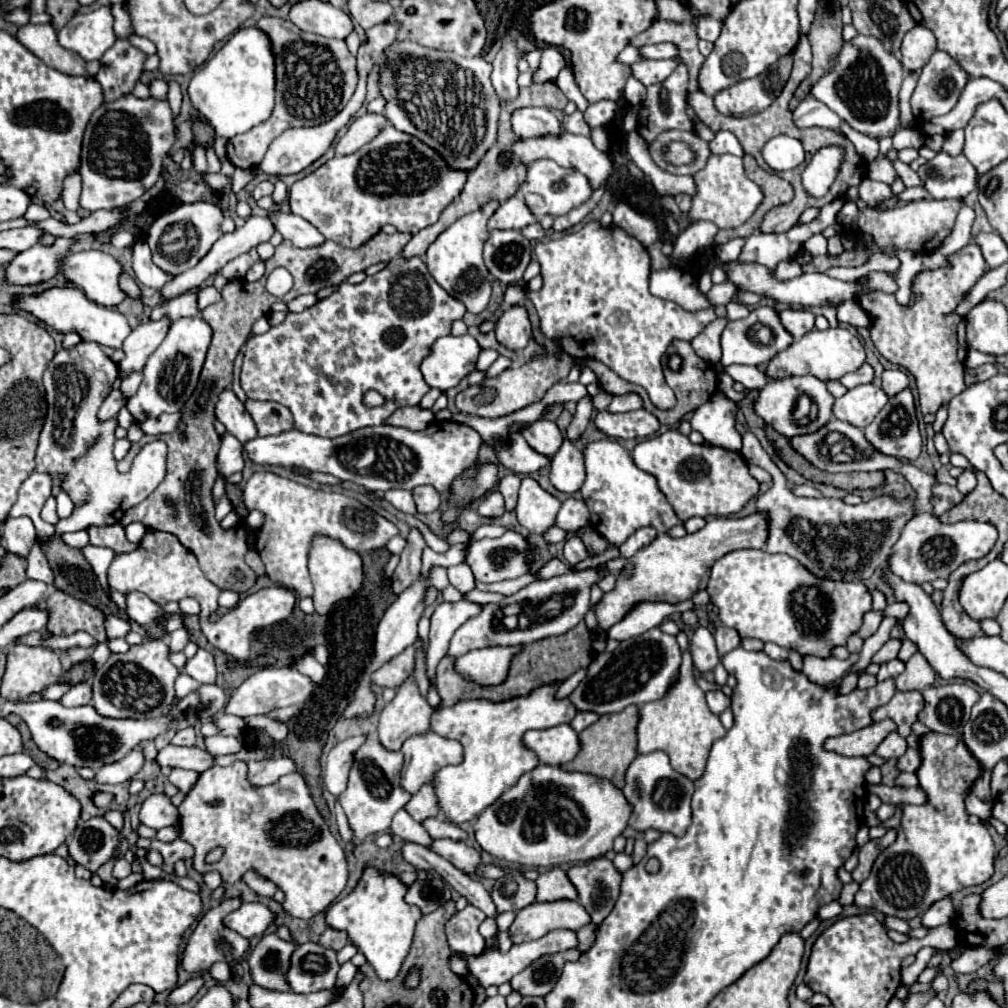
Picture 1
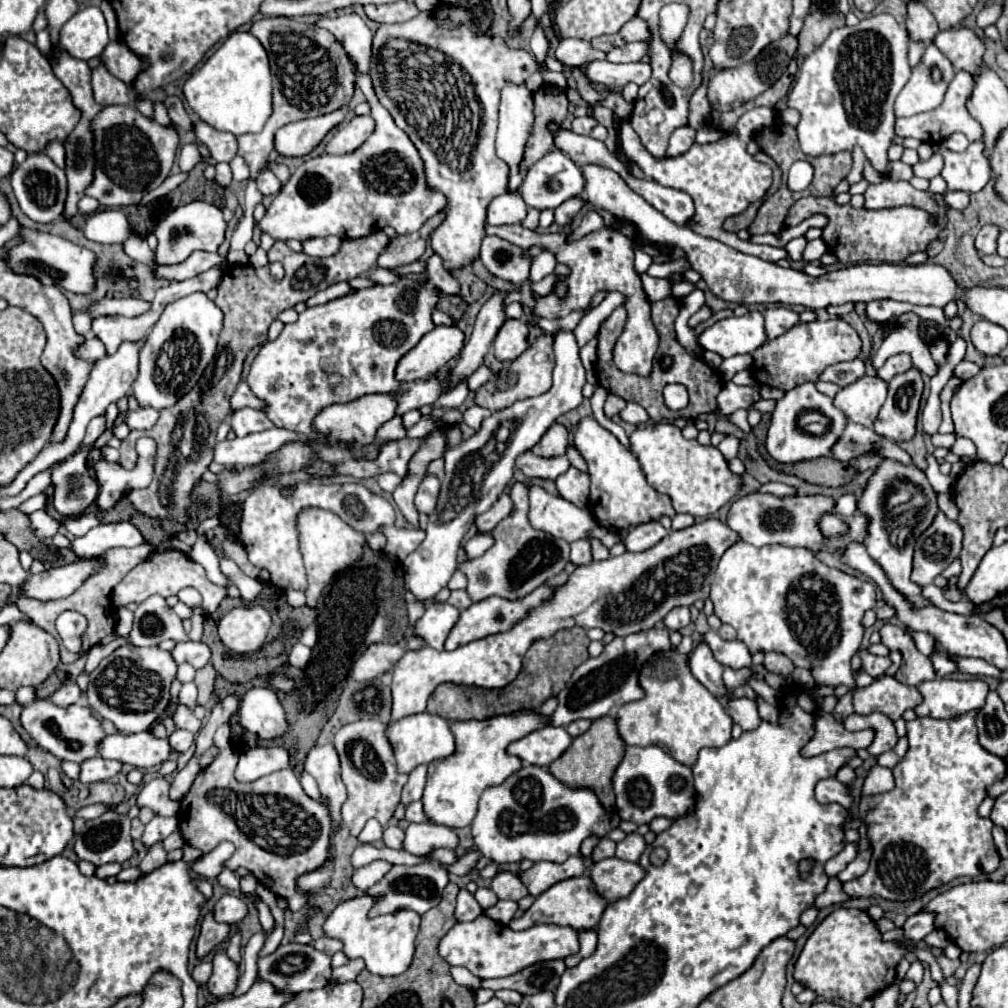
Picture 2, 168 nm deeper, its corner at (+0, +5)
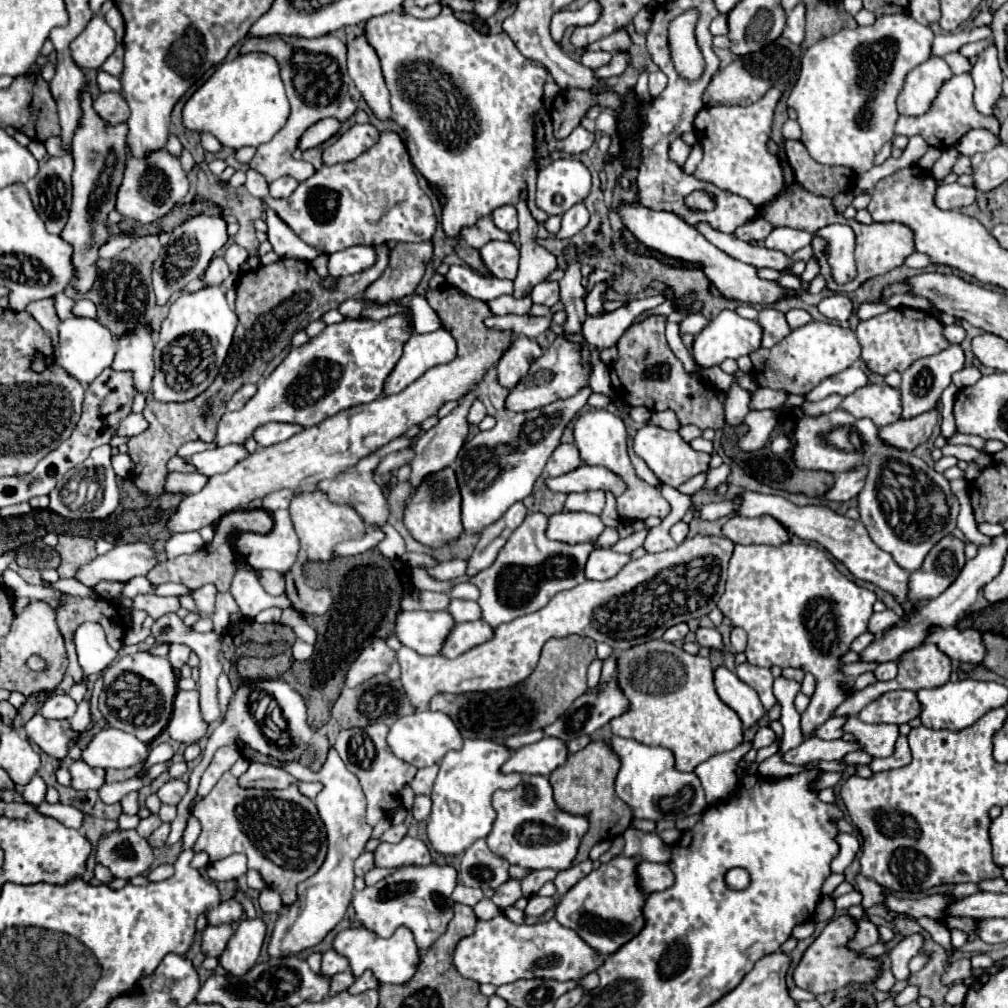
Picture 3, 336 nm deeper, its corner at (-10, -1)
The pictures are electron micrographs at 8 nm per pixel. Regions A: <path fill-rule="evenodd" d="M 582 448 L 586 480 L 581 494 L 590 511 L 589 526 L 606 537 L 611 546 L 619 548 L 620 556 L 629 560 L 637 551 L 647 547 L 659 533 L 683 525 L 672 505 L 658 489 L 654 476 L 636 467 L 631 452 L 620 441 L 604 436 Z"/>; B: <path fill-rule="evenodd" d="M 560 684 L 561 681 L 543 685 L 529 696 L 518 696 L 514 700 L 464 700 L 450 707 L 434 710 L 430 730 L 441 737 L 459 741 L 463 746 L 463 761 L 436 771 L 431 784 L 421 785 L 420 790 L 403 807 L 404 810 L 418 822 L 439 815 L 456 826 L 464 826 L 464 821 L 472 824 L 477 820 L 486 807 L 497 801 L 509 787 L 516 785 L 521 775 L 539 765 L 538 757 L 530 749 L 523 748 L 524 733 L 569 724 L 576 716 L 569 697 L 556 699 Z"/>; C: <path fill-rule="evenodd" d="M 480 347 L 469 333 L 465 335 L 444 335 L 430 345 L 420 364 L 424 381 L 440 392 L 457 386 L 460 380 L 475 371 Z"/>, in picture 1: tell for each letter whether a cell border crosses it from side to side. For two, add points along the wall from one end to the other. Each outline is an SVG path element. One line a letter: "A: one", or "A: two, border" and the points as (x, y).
A: two, border (658, 533), (652, 526), (641, 527), (634, 531), (619, 547)
B: two, border (431, 783), (434, 799), (437, 802), (440, 814)
C: one

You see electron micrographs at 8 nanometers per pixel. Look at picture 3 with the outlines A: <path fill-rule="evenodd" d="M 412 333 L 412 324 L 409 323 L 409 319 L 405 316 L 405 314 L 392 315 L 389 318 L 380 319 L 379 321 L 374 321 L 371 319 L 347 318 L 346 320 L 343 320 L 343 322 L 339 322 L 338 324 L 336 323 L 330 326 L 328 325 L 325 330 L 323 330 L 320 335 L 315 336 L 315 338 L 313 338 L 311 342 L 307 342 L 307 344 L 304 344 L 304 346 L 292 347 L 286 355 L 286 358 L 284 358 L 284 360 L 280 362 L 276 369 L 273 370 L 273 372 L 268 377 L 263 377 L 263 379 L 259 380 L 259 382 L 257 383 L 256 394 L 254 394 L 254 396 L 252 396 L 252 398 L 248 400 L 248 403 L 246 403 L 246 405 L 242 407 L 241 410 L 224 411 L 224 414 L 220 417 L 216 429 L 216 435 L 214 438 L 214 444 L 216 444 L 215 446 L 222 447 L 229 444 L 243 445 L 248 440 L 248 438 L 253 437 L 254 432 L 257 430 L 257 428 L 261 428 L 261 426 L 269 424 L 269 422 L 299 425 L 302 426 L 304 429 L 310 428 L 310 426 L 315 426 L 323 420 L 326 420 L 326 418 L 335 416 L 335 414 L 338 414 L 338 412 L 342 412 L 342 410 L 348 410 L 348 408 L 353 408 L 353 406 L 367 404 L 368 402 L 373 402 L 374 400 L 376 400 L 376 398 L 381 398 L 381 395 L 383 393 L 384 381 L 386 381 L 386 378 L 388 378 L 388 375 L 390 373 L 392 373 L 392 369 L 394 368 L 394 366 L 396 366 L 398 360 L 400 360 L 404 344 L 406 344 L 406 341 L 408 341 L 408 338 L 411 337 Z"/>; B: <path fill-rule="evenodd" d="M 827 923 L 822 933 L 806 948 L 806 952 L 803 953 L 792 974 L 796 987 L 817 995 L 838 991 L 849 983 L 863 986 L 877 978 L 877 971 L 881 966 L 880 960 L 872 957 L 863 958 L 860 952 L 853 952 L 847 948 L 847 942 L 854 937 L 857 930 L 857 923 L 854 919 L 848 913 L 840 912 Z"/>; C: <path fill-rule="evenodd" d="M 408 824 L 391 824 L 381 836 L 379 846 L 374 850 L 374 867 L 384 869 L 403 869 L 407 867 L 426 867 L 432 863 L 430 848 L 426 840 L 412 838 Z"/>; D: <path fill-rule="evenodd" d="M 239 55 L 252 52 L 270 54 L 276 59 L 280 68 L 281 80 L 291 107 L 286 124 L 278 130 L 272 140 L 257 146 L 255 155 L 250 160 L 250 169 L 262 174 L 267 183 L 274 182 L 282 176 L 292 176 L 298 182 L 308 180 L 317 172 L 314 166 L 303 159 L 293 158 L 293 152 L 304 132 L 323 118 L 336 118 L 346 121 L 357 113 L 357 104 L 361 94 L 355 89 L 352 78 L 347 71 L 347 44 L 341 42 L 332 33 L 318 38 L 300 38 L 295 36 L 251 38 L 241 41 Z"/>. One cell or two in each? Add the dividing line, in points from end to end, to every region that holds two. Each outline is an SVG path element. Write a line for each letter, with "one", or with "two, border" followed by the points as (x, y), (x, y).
A: one
B: one
C: two, border (410, 832), (407, 832), (395, 842), (382, 841)
D: one

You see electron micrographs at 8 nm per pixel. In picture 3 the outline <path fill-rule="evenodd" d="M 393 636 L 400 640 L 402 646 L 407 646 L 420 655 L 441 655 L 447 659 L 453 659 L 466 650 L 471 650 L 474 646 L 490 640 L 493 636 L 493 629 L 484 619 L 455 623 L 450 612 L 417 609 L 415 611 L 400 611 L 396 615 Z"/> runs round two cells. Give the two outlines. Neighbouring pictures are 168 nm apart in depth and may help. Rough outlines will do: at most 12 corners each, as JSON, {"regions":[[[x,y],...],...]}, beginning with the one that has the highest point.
{"regions":[[[400,611],[393,636],[439,655],[455,620],[447,611]],[[484,619],[455,623],[439,655],[456,658],[490,640]]]}

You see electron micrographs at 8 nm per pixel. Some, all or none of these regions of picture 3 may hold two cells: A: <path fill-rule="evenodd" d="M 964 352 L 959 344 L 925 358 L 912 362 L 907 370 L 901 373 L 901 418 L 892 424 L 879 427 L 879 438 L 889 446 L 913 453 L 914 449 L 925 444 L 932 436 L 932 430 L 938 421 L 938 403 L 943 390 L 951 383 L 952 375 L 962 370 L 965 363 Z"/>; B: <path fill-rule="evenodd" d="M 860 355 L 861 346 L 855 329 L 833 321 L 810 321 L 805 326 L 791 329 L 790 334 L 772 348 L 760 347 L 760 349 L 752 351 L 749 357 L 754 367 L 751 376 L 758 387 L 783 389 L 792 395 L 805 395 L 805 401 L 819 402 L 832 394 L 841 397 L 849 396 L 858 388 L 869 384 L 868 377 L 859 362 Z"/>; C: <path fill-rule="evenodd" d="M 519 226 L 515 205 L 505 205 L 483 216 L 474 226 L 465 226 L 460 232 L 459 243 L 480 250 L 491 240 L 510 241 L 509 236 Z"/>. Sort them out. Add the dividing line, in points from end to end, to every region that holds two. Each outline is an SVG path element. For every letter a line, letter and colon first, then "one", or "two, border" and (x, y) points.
A: two, border (936, 407), (931, 407), (925, 412), (912, 417), (901, 418)
B: two, border (858, 362), (852, 363), (841, 371), (826, 377), (805, 395)
C: two, border (491, 215), (491, 220), (508, 235)

